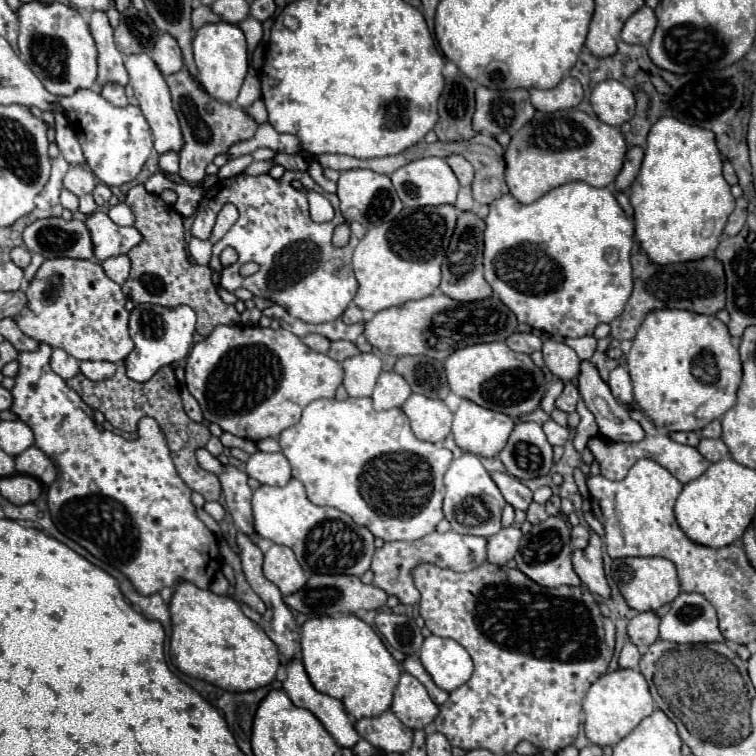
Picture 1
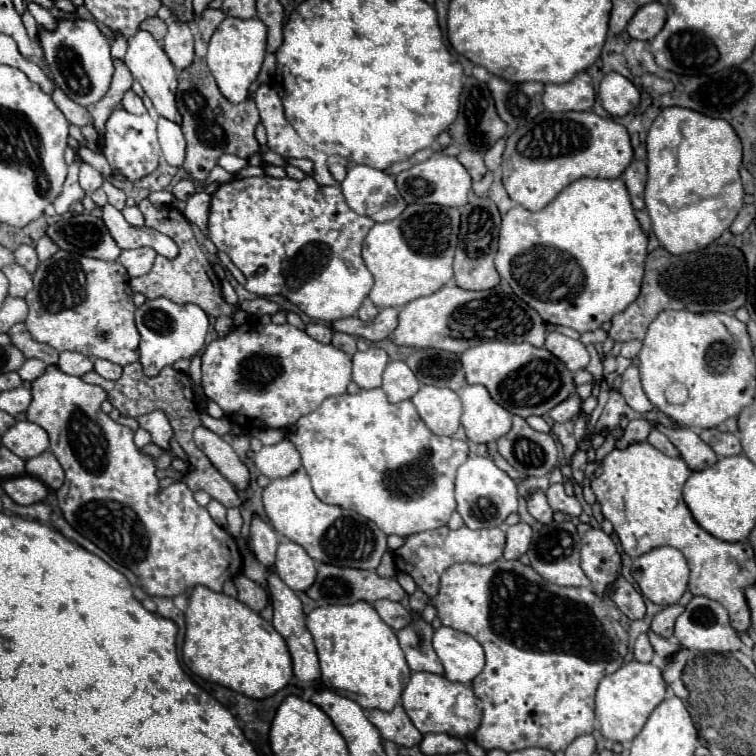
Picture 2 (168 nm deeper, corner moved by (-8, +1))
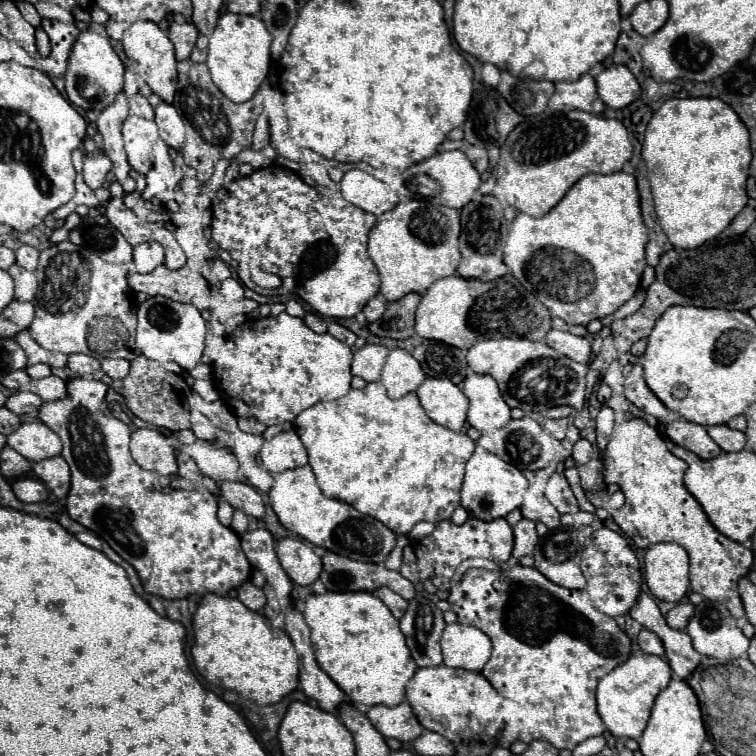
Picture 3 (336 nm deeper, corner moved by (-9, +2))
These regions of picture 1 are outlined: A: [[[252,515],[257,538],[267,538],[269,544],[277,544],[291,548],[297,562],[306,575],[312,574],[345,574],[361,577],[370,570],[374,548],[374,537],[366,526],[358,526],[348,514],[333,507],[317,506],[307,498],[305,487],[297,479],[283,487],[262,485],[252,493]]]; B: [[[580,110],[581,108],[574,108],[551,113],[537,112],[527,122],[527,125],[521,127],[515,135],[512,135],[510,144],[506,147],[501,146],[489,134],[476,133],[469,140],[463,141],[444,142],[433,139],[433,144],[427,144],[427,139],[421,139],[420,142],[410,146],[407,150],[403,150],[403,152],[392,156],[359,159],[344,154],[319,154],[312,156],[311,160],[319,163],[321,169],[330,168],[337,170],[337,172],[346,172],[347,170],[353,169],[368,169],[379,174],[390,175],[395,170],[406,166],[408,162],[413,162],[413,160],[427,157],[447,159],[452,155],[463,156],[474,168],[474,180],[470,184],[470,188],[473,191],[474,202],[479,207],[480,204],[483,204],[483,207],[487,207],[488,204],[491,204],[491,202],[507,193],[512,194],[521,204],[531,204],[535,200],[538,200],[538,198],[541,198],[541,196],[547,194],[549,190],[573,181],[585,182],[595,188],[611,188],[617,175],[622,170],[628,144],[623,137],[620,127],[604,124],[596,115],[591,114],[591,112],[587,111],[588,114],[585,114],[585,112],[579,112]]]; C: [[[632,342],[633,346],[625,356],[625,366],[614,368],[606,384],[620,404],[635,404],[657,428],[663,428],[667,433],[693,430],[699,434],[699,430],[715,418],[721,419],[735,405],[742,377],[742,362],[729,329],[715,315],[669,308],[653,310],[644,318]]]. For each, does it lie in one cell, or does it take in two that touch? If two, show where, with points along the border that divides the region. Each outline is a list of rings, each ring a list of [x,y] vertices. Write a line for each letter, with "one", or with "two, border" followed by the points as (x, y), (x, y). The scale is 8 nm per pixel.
A: one
B: two, border (506, 147), (503, 155), (506, 164), (504, 180), (509, 192)
C: two, border (625, 366), (631, 382), (634, 403)

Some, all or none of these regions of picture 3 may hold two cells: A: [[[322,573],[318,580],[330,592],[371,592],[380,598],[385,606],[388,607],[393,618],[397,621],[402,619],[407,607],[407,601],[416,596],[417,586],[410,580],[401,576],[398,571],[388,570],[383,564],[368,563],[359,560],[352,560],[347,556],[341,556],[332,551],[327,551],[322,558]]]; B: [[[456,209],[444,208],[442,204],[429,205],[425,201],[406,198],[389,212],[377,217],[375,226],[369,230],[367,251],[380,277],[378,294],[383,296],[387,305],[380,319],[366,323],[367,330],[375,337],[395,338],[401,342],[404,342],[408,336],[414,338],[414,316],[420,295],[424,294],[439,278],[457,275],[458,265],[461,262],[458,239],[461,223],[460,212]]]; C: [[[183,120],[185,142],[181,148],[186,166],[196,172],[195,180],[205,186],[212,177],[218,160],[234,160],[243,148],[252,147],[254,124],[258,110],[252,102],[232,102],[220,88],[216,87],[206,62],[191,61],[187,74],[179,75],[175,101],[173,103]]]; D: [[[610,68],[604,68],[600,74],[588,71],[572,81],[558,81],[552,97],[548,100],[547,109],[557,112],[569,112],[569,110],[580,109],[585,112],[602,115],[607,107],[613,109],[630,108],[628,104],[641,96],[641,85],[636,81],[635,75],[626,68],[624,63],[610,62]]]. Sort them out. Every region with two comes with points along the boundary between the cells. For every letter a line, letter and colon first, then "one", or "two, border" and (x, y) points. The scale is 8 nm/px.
A: two, border (374, 593), (379, 587), (384, 586), (398, 593), (406, 601)
B: two, border (419, 295), (408, 293), (400, 299), (387, 304)
C: one
D: two, border (595, 74), (596, 91), (599, 98), (607, 106)

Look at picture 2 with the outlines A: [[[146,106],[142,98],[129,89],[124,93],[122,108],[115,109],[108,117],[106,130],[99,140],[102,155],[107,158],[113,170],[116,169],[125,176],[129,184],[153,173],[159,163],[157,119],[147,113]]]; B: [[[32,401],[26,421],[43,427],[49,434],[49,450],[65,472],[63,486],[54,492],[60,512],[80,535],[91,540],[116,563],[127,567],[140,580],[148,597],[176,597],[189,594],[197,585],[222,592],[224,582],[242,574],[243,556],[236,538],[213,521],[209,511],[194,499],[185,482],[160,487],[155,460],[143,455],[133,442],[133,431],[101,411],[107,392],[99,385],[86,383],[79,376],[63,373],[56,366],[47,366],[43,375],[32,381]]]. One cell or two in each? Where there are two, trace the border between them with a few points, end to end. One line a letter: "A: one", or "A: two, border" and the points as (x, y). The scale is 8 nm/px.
A: two, border (122, 108), (134, 114), (146, 112)
B: one

